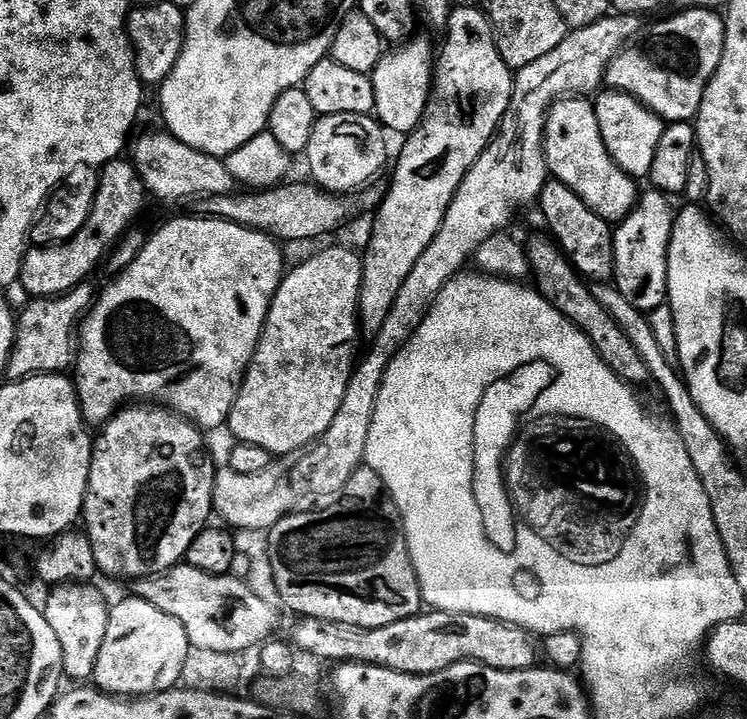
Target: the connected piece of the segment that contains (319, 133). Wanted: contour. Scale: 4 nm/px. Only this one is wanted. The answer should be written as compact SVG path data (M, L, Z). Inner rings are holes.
M334 114L319 117L310 134L306 153L308 168L313 176L311 179L325 192L333 194L352 194L369 187L379 177L376 175L388 160L387 138L380 121L371 115Z

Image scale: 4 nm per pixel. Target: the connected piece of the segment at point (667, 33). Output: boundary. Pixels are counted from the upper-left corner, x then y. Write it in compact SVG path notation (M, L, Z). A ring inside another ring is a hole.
M695 6L689 8L689 12L680 12L677 16L662 21L661 24L650 25L648 32L647 28L637 32L617 52L604 71L603 83L609 84L612 92L624 92L628 96L634 96L639 104L643 104L661 120L674 124L695 121L710 78L714 78L718 62L722 62L722 50L726 42L724 16L719 11Z

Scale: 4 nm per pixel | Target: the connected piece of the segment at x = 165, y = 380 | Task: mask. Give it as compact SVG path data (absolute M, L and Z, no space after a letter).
M203 214L195 215L168 220L148 241L143 241L134 262L130 262L128 269L113 279L116 281L105 292L101 291L97 295L92 307L88 309L78 329L78 355L74 365L74 373L76 372L74 383L76 399L80 401L80 410L89 425L103 425L117 409L129 402L155 402L157 405L172 409L184 419L192 421L201 430L223 429L227 425L228 415L238 398L252 355L260 341L272 299L286 275L284 252L280 249L283 248L281 241L274 236L267 236L265 232L244 228L241 224L235 224L229 220L214 220Z

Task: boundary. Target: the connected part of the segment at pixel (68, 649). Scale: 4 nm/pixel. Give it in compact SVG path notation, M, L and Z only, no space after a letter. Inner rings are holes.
M91 583L87 584L57 584L51 589L48 601L42 604L42 611L46 622L58 637L58 644L62 648L62 662L64 676L72 678L74 682L86 682L93 677L94 666L97 665L98 653L102 648L102 640L106 636L108 625L108 613L110 611L109 601L104 601L104 596L98 589L92 588Z

